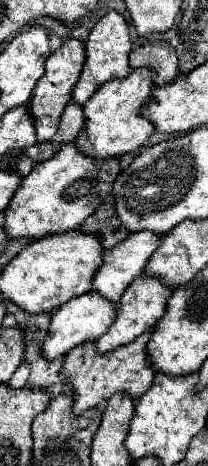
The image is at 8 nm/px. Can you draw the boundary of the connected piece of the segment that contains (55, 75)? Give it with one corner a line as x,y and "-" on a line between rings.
74,39
66,41
56,53
52,53
52,55
46,59
46,73
44,73
44,75
40,77
40,81
36,83
36,89
32,91
32,99
30,99
30,115
32,115
32,119
34,119
34,129
36,129
36,135
38,135
38,141
40,141
40,143
52,141
52,137
56,135
60,115
62,115
64,107
68,105
70,89
74,87
74,83
76,83
78,77
80,77
84,59
86,59
84,45
82,45
80,41
74,41

